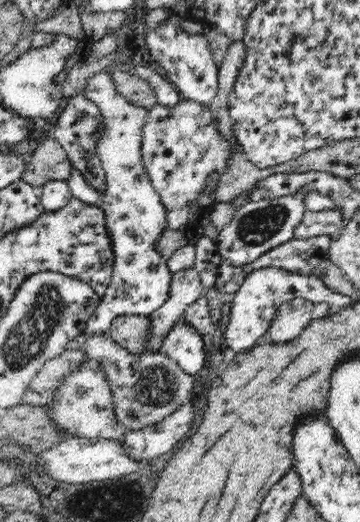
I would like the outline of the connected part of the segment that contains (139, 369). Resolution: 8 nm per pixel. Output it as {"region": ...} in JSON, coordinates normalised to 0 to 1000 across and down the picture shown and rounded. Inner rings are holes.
{"region":[[[269,636],[239,646],[231,669],[250,686],[278,693],[314,753],[322,799],[367,828],[417,820],[531,766],[539,722],[458,676],[400,672],[369,678],[325,659],[303,636]]]}

